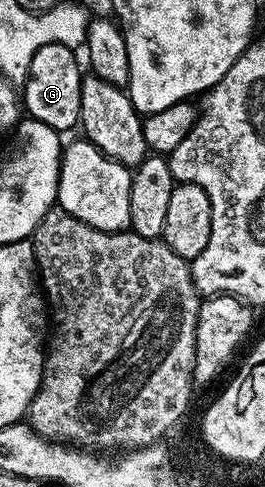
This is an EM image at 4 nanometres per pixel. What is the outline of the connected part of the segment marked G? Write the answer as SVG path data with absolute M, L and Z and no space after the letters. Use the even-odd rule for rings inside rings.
M58 43L46 44L32 57L24 84L24 107L29 118L39 119L53 131L65 133L69 127L77 128L80 123L81 83L83 69L78 68L78 56L72 48Z

